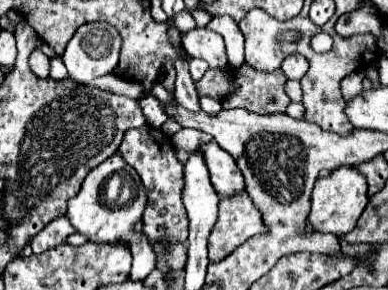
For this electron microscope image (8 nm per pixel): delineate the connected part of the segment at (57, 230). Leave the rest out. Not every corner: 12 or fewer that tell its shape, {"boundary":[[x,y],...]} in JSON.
{"boundary":[[62,215],[32,239],[32,251],[38,255],[62,245],[72,229]]}

